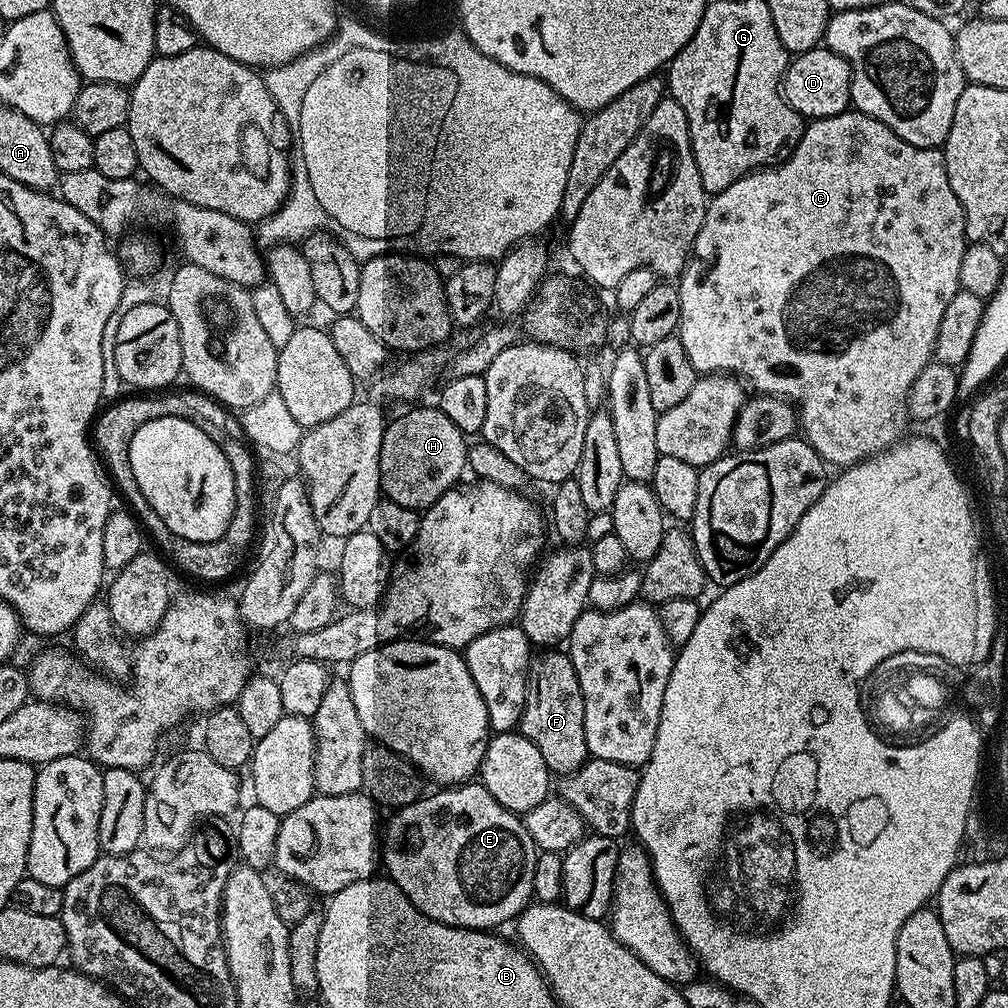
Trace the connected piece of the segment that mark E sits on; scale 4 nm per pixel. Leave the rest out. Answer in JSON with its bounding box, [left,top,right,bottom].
[382,782,538,930]

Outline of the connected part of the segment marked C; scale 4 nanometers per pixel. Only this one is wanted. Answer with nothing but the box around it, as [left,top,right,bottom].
[678,110,968,470]

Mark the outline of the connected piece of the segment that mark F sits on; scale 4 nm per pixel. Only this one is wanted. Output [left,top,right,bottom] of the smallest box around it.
[518,650,590,777]

